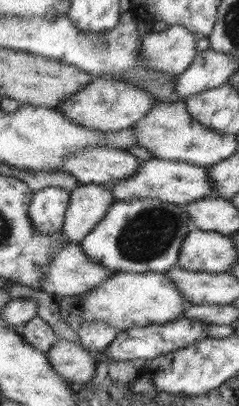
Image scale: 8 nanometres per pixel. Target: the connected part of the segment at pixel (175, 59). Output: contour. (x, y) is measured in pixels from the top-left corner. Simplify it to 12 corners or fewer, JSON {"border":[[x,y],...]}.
{"border":[[181,25],[141,37],[148,69],[178,76],[197,56]]}

